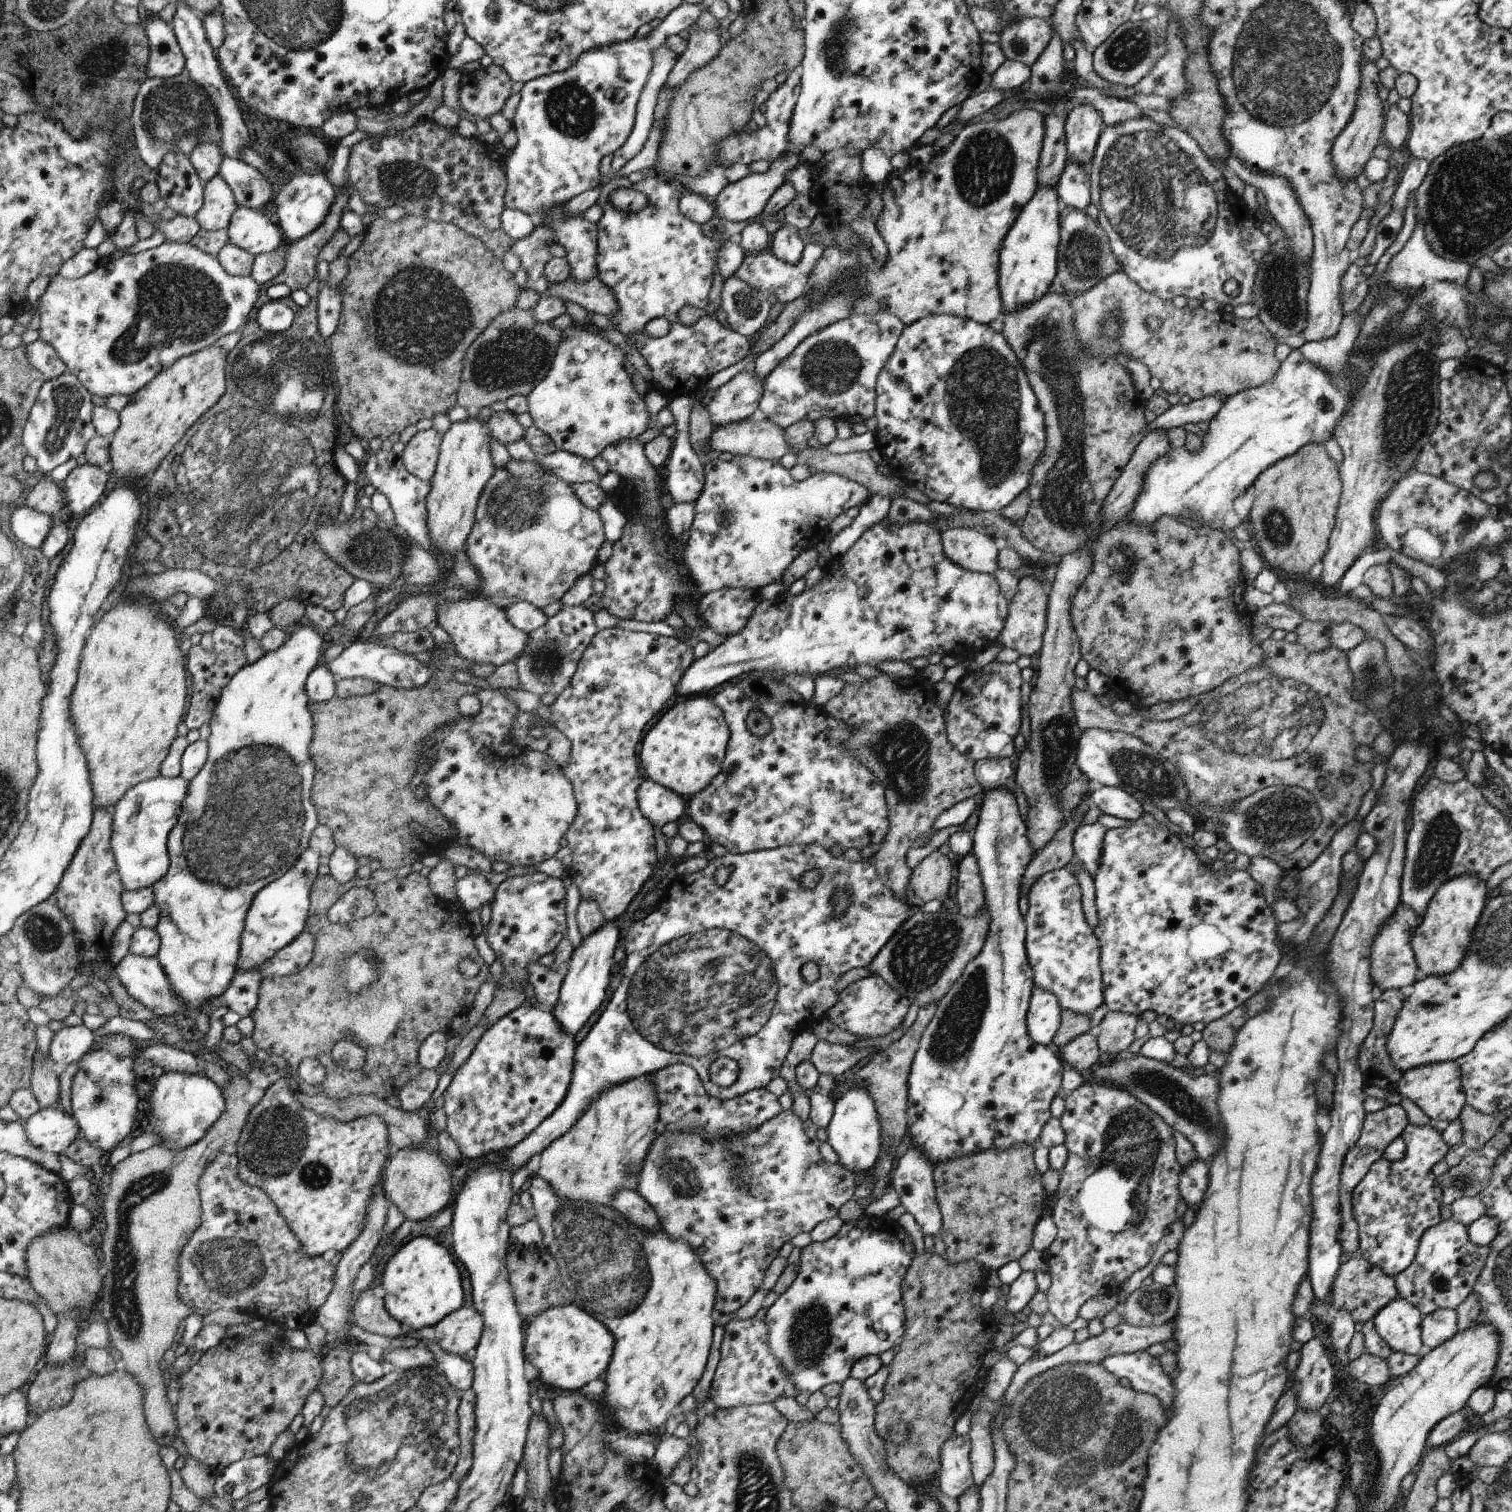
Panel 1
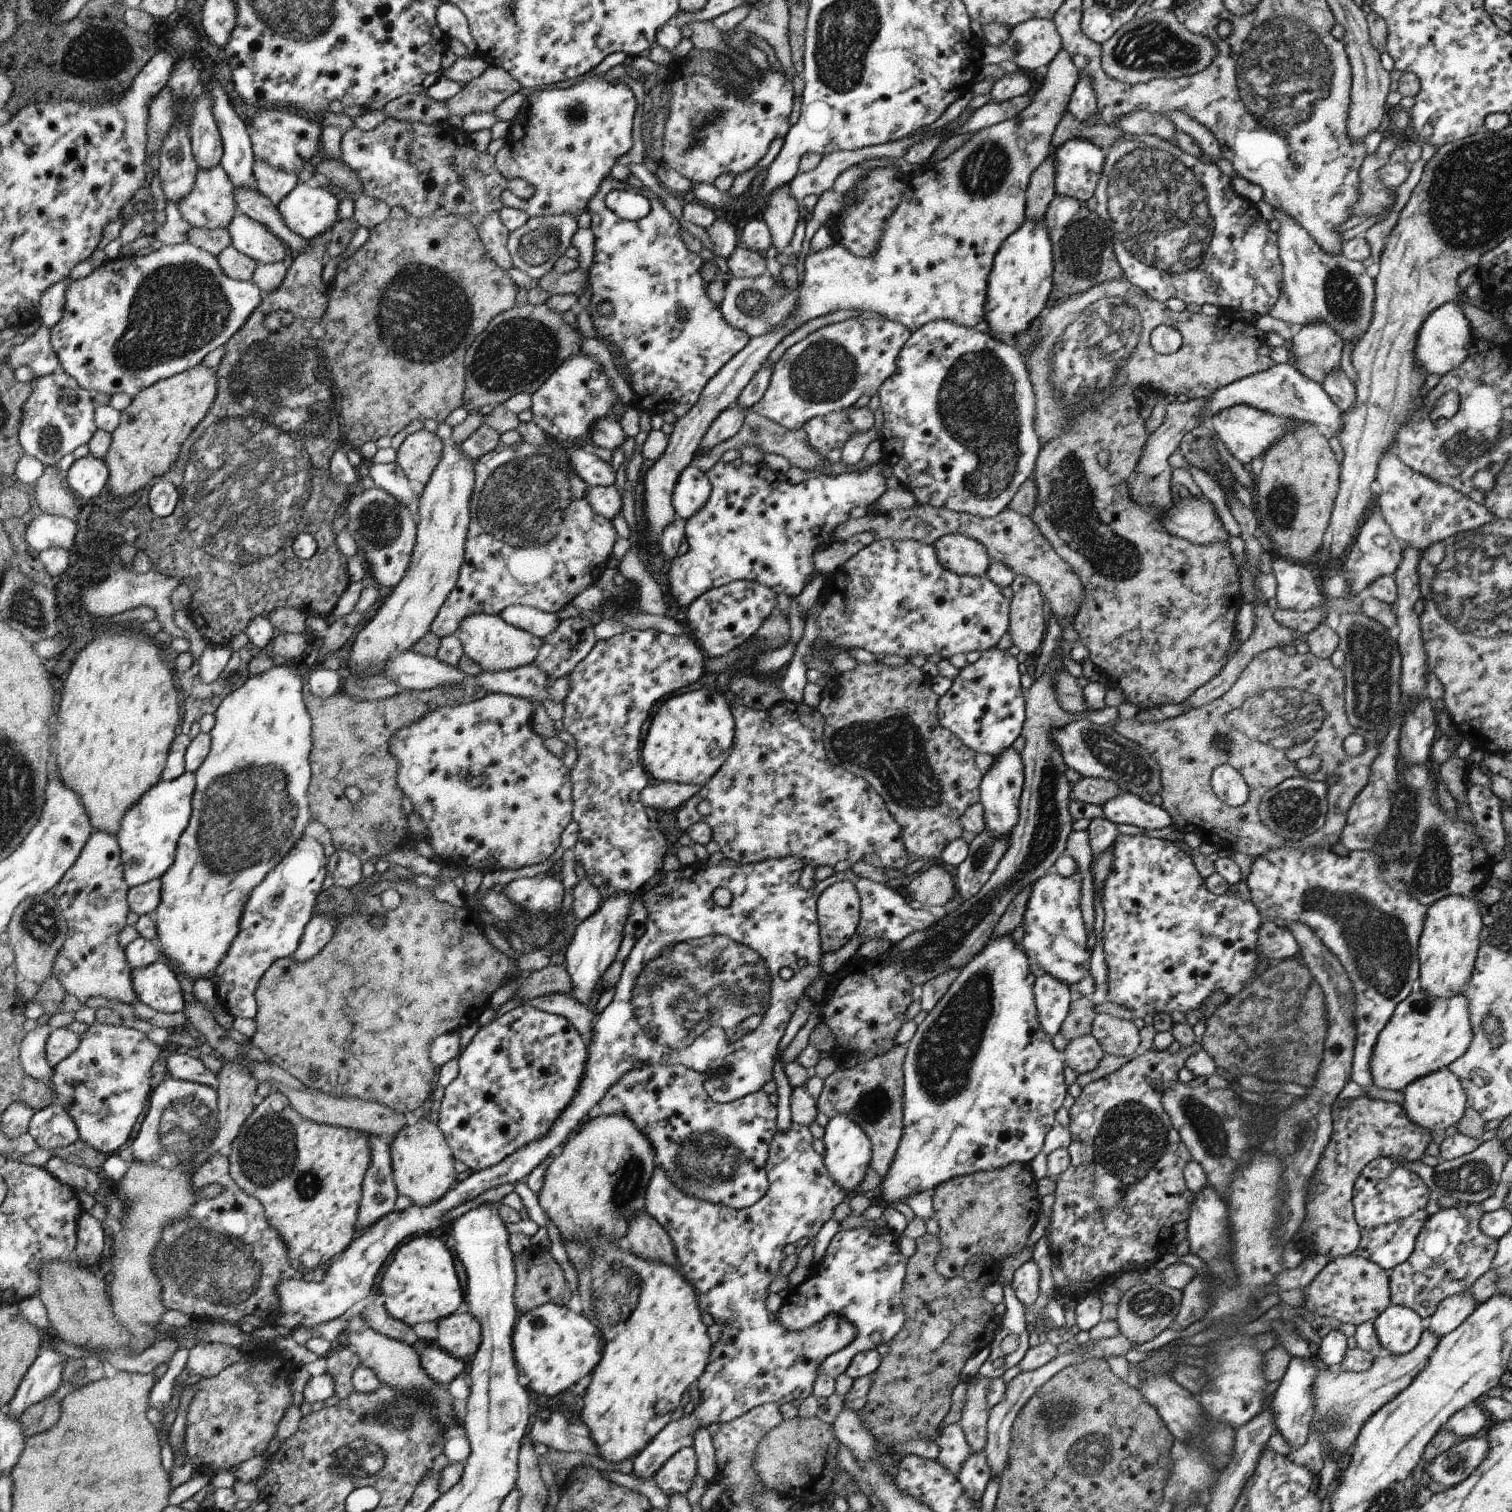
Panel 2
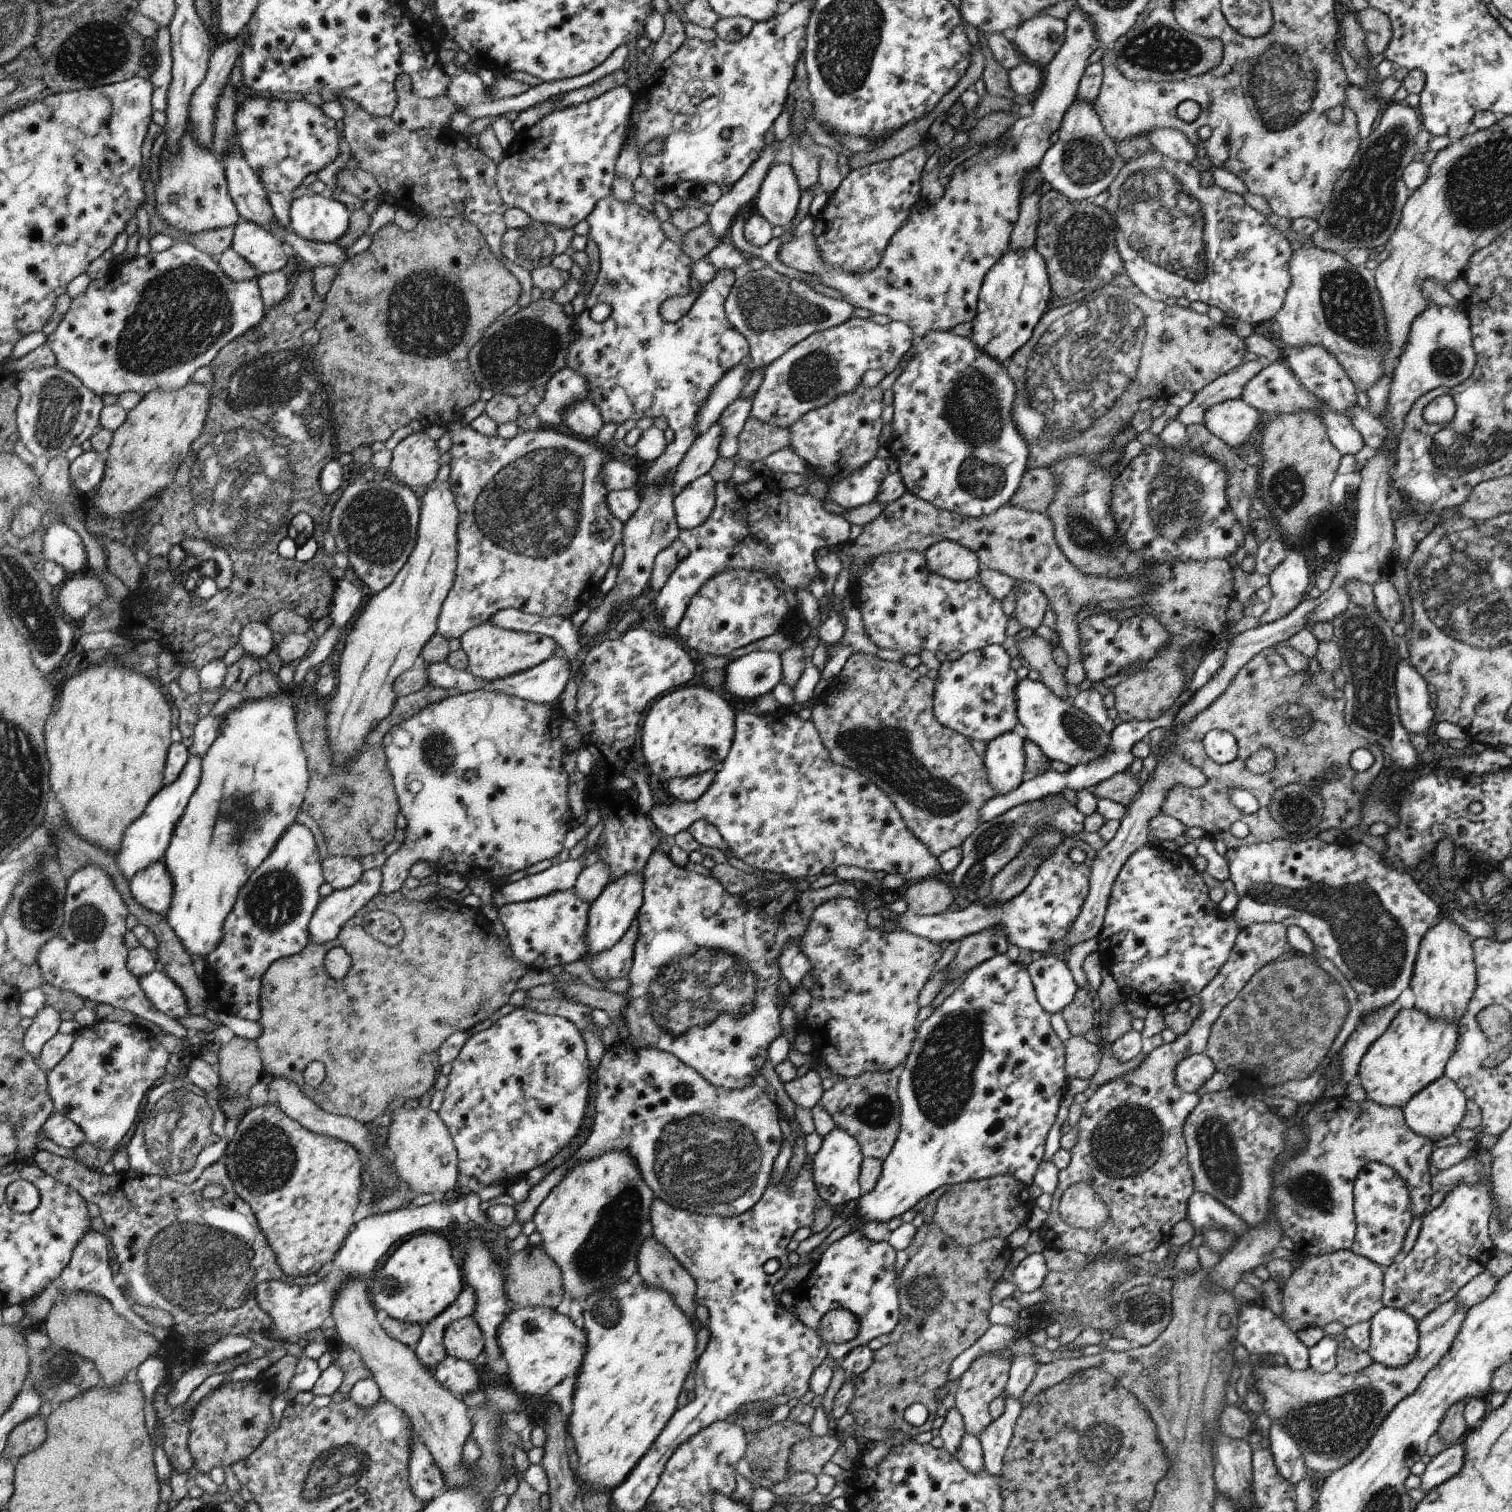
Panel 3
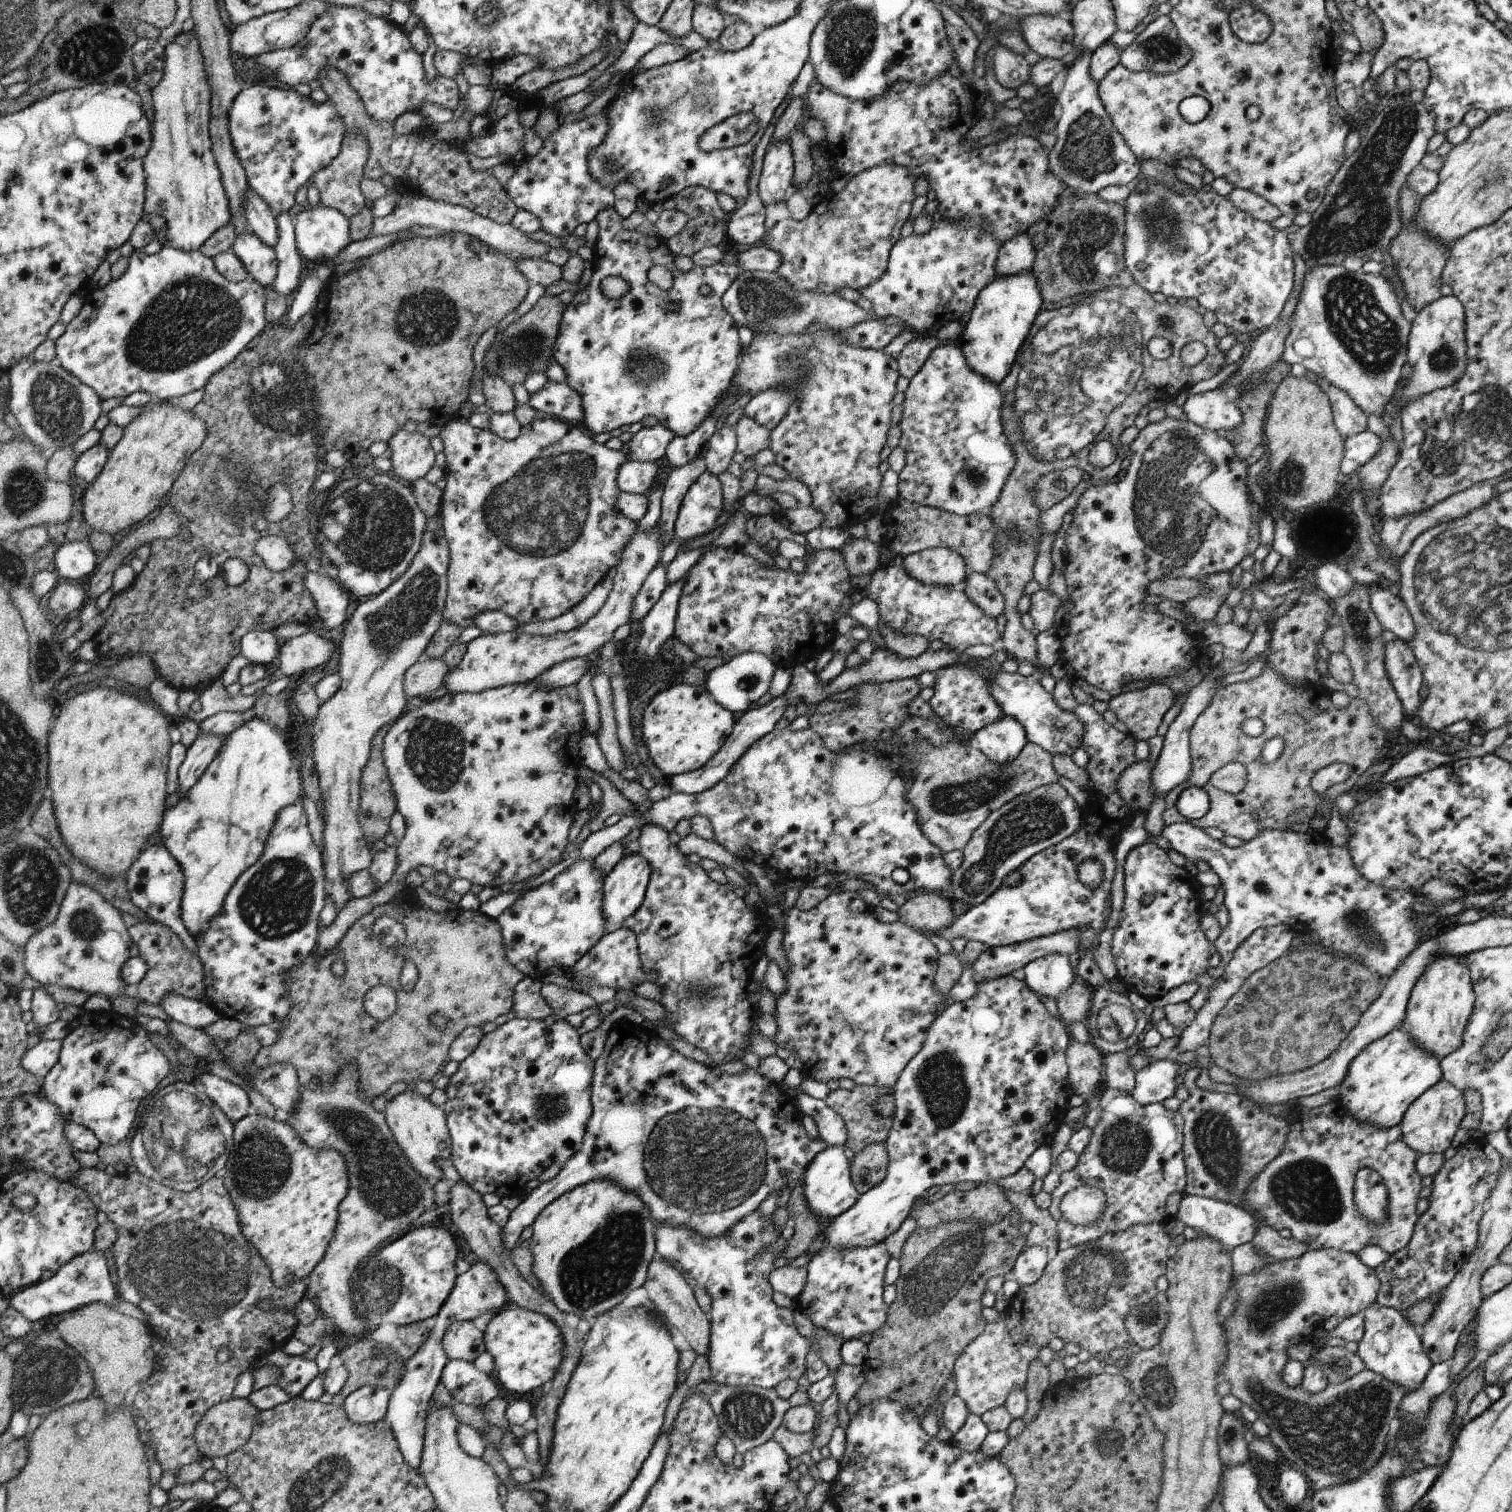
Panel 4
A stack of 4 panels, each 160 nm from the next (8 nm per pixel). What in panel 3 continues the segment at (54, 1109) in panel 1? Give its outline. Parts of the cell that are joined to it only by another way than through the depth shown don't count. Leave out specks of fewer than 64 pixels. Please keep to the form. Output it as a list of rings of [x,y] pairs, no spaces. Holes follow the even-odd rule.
[[[54,1113],[41,1130],[46,1138],[67,1149],[74,1150],[86,1141],[80,1127],[60,1113]]]

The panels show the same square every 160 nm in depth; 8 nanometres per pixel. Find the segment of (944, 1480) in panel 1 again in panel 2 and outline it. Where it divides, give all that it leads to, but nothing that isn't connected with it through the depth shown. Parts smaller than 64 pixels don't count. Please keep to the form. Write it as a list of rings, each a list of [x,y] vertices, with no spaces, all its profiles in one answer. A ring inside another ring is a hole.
[[[960,1424],[943,1426],[937,1435],[936,1443],[940,1446],[937,1461],[957,1476],[962,1463],[972,1452]]]

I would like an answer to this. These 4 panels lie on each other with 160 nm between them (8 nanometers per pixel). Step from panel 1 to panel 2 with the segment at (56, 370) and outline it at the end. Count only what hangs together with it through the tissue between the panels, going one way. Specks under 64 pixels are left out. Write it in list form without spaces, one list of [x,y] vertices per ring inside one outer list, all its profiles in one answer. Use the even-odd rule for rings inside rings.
[[[42,325],[23,344],[10,349],[4,360],[14,370],[28,366],[35,377],[52,374],[59,365],[59,358],[51,345],[51,330]]]

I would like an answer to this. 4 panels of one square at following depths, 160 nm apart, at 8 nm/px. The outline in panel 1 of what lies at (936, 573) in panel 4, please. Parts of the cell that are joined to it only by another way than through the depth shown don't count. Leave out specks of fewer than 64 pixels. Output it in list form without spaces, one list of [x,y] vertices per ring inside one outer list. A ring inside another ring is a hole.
[[[954,527],[941,532],[944,552],[964,570],[993,574],[998,570],[1001,544],[974,527]]]

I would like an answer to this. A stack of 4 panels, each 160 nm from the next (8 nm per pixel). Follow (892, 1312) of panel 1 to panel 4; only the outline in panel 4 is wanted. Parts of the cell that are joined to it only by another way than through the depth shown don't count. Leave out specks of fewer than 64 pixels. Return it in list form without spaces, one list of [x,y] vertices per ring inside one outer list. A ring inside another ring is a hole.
[[[879,1242],[871,1247],[855,1249],[824,1246],[805,1266],[807,1281],[796,1298],[799,1310],[807,1314],[816,1327],[842,1337],[843,1342],[881,1329],[887,1319],[886,1312],[889,1312],[882,1300],[884,1270],[888,1264],[888,1252],[884,1245],[884,1242]]]

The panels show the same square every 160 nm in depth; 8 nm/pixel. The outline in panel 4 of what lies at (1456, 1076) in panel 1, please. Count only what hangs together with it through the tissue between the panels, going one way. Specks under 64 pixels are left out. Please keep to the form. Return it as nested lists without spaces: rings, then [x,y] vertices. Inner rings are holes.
[[[1442,1078],[1427,1088],[1406,1109],[1400,1121],[1403,1141],[1412,1149],[1423,1153],[1440,1153],[1450,1148],[1454,1134],[1460,1128],[1462,1119],[1466,1114],[1465,1096],[1462,1090],[1456,1088],[1451,1082]]]

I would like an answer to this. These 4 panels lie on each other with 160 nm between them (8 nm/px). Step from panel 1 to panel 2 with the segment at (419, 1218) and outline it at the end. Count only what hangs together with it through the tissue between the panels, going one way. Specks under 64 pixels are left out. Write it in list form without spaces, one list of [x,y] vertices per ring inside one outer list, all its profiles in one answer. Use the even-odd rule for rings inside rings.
[[[429,1117],[414,1125],[404,1125],[390,1143],[394,1182],[400,1195],[408,1196],[414,1205],[425,1207],[442,1200],[456,1182],[454,1156],[441,1127]]]

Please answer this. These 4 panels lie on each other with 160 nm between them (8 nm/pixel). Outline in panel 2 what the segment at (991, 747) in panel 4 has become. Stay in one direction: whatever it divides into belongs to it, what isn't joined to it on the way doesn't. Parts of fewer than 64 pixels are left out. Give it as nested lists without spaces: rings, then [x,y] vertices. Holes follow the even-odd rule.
[[[1008,747],[994,757],[993,765],[983,774],[980,789],[980,804],[985,812],[985,829],[995,837],[1006,835],[1010,840],[1011,830],[1019,819],[1019,802],[1025,781],[1024,765],[1021,753]]]

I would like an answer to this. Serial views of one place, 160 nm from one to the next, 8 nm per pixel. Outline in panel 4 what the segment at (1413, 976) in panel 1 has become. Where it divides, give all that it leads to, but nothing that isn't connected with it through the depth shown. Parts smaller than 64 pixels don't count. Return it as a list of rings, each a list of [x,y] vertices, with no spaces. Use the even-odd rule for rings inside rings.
[[[1190,821],[1164,825],[1161,835],[1170,842],[1171,848],[1176,850],[1176,852],[1180,852],[1180,854],[1186,858],[1186,863],[1183,867],[1189,873],[1196,875],[1198,873],[1196,862],[1198,862],[1198,860],[1206,860],[1210,865],[1210,868],[1218,874],[1222,884],[1220,900],[1225,904],[1229,912],[1229,922],[1215,941],[1216,950],[1222,957],[1232,954],[1232,952],[1234,952],[1255,930],[1262,927],[1283,924],[1292,930],[1299,930],[1307,933],[1314,930],[1316,936],[1318,936],[1320,940],[1318,944],[1322,945],[1324,948],[1331,948],[1337,956],[1344,954],[1352,959],[1360,961],[1363,965],[1374,969],[1381,976],[1381,980],[1386,982],[1389,976],[1399,967],[1399,964],[1403,963],[1403,960],[1408,955],[1412,954],[1413,950],[1420,944],[1422,936],[1426,934],[1428,929],[1431,929],[1435,925],[1436,919],[1438,918],[1435,915],[1432,915],[1429,918],[1424,918],[1422,920],[1412,920],[1412,913],[1414,913],[1414,911],[1410,909],[1410,906],[1412,906],[1412,902],[1415,902],[1415,895],[1413,893],[1405,890],[1383,889],[1382,887],[1376,886],[1373,882],[1367,881],[1354,866],[1346,844],[1343,846],[1333,846],[1332,843],[1323,836],[1295,831],[1281,831],[1278,829],[1262,829],[1258,834],[1255,834],[1254,838],[1246,841],[1246,843],[1241,846],[1230,847],[1222,843],[1220,839],[1210,837],[1204,829],[1190,824]]]

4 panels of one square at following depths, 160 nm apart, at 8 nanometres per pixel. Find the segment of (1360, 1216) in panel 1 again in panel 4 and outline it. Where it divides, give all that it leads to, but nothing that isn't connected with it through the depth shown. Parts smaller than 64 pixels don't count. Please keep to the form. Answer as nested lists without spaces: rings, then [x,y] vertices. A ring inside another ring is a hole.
[[[1361,1168],[1355,1178],[1353,1202],[1368,1222],[1383,1223],[1386,1218],[1387,1188],[1382,1177],[1369,1168]]]

